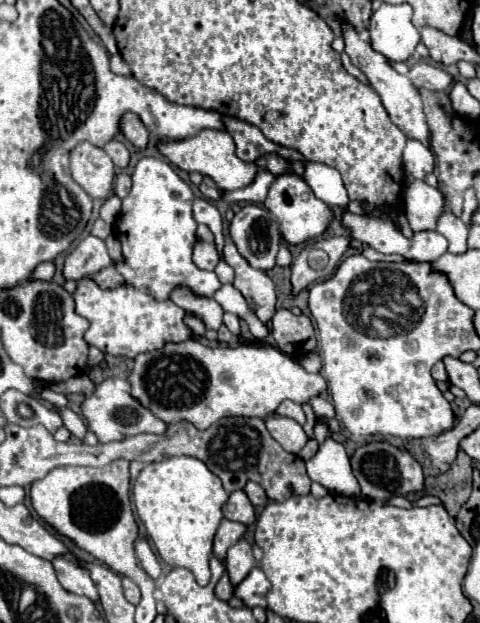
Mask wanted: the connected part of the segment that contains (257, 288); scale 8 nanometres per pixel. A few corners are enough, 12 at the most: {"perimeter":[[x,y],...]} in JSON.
{"perimeter":[[232,240],[224,260],[236,272],[232,286],[268,324],[276,312],[272,280],[252,268]]}

